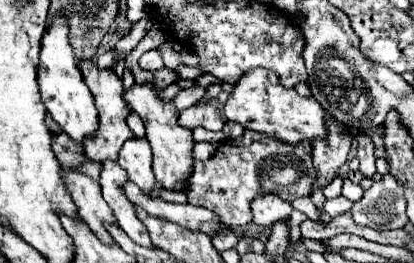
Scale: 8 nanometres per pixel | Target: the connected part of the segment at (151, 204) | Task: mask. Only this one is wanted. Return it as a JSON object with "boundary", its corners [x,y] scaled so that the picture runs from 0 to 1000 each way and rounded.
{"boundary":[[[316,688],[302,696],[302,741],[316,757],[321,779],[350,795],[355,810],[370,810],[374,825],[408,833],[408,840],[432,848],[432,856],[466,871],[466,878],[519,894],[529,878],[529,863],[539,856],[529,840],[529,825],[495,787],[466,787],[457,772],[432,779],[432,772],[403,772],[394,757],[365,757],[341,719],[331,719],[331,703],[321,703]]]}

